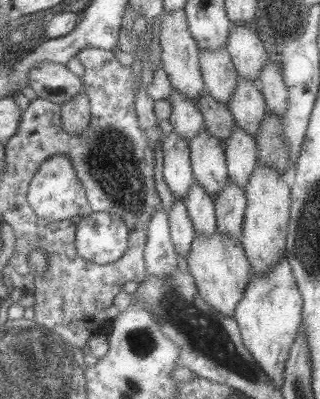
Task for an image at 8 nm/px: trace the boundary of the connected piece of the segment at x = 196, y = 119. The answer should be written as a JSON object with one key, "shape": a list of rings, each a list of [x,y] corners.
{"shape":[[[172,89],[169,101],[172,105],[172,114],[170,115],[170,123],[176,134],[184,136],[184,139],[190,140],[205,127],[205,119],[200,112],[197,103],[190,99],[186,99],[178,91]]]}

